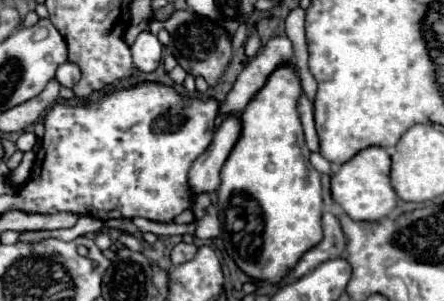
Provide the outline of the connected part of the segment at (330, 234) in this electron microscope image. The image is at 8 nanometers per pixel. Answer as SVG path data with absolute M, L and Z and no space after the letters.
M325 212L323 214L323 240L299 258L299 262L289 272L289 276L293 280L299 280L303 274L313 270L317 264L331 260L331 258L341 258L343 252L345 252L345 236L343 236L341 224L331 212Z

